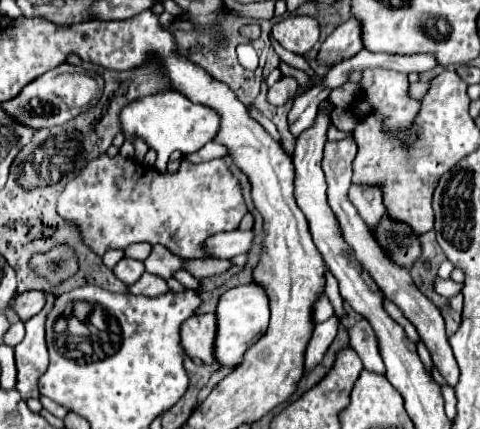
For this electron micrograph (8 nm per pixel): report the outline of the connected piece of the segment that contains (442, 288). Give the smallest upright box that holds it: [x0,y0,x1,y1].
[434,276,462,298]

